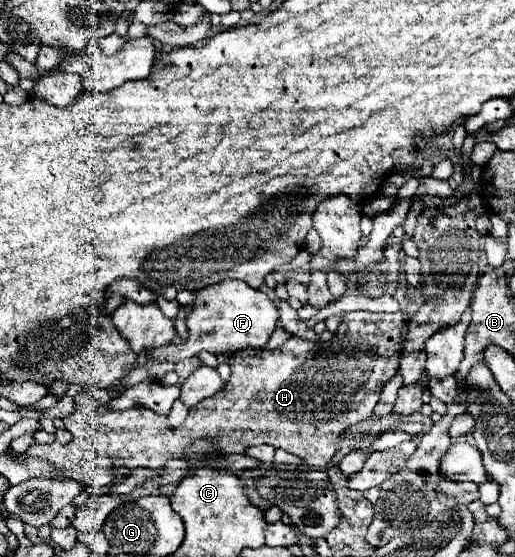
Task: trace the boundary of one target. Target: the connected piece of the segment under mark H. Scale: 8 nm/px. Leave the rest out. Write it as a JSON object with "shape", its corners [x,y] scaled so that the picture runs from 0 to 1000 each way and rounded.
{"shape":[[[682,558],[666,566],[658,591],[650,594],[639,616],[604,616],[588,609],[561,609],[538,627],[472,627],[456,634],[445,648],[449,680],[437,698],[410,716],[386,720],[375,734],[367,734],[363,752],[332,770],[328,752],[320,745],[301,741],[289,731],[254,731],[243,738],[216,738],[208,727],[196,727],[177,713],[177,706],[157,702],[146,709],[146,738],[134,749],[122,749],[126,770],[142,781],[134,799],[60,799],[52,806],[52,820],[72,820],[83,828],[99,828],[111,842],[111,864],[146,860],[157,871],[219,871],[223,860],[223,831],[235,831],[247,842],[247,853],[258,853],[266,842],[317,846],[317,835],[332,824],[351,824],[355,813],[375,799],[375,792],[402,788],[410,792],[425,813],[476,813],[487,799],[530,799],[546,803],[569,817],[577,817],[600,838],[631,838],[631,831],[654,810],[654,785],[693,756],[720,745],[724,731],[736,720],[740,695],[771,670],[771,645],[736,645],[736,637],[771,641],[775,634],[775,594],[783,569],[775,562],[720,562],[720,558]]]}

